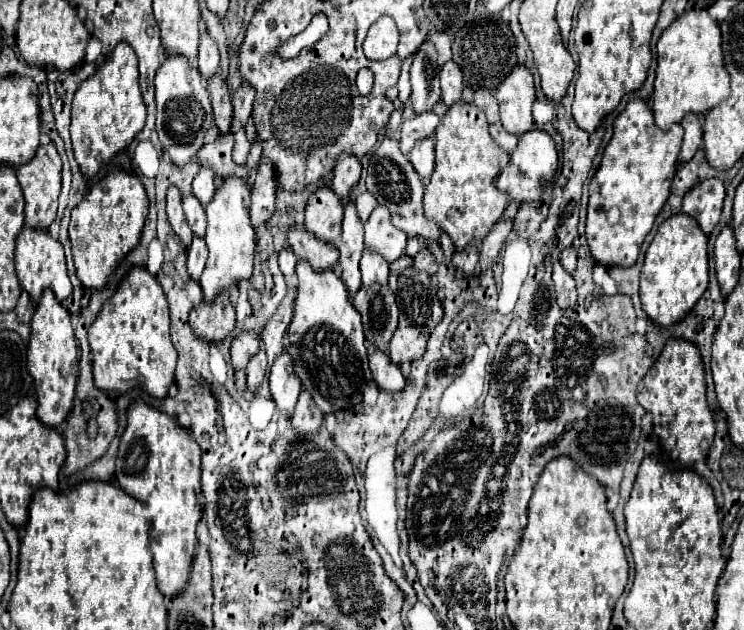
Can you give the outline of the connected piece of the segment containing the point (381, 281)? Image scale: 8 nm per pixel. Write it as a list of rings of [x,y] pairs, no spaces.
[[[362,253],[362,261],[360,261],[360,271],[362,271],[362,287],[372,287],[372,285],[380,285],[384,287],[388,283],[388,275],[390,269],[386,265],[386,261],[382,261],[382,257],[378,257],[378,253]]]

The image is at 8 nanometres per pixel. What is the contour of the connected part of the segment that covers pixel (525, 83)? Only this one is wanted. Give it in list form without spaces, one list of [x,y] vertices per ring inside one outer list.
[[[518,65],[518,69],[514,69],[514,73],[506,77],[506,81],[502,81],[496,99],[500,105],[502,127],[508,133],[522,137],[534,127],[532,103],[536,99],[536,91],[534,79],[524,65]]]

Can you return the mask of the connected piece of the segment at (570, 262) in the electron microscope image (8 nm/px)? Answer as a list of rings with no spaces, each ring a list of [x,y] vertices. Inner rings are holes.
[[[574,247],[562,251],[560,263],[562,263],[562,267],[566,269],[568,275],[574,275],[574,271],[576,271],[576,251],[574,251]]]

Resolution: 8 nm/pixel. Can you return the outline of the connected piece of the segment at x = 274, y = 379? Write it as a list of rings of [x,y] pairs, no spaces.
[[[286,351],[282,353],[282,357],[278,357],[278,361],[274,361],[268,381],[270,381],[272,401],[276,403],[278,411],[290,417],[294,413],[302,385],[294,377],[294,367],[292,367],[290,355]]]

